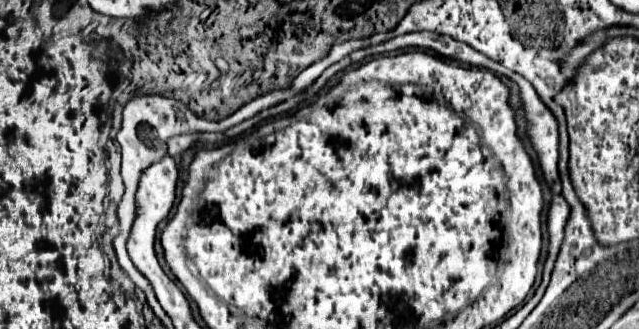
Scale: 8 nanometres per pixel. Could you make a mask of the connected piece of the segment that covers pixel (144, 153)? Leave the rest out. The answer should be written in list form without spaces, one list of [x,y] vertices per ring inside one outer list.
[[[316,63],[316,65],[310,65],[306,67],[306,79],[300,81],[298,89],[294,87],[288,87],[288,89],[280,89],[276,93],[272,91],[266,91],[258,97],[254,97],[250,103],[242,105],[238,111],[234,111],[230,117],[222,119],[222,121],[208,121],[208,119],[202,119],[198,117],[194,111],[190,111],[184,103],[176,101],[176,99],[168,99],[168,97],[160,97],[160,95],[134,95],[126,105],[124,105],[124,111],[122,111],[122,127],[120,131],[116,133],[116,141],[120,143],[122,147],[122,179],[124,179],[124,195],[122,195],[122,201],[118,203],[118,223],[120,223],[120,231],[118,235],[114,237],[112,245],[114,245],[114,251],[116,251],[116,257],[118,257],[118,263],[122,267],[122,271],[132,279],[132,283],[138,287],[138,289],[146,289],[146,279],[142,279],[142,275],[138,275],[138,271],[134,271],[134,265],[130,263],[130,257],[128,257],[128,251],[126,251],[126,239],[128,239],[128,233],[130,233],[130,223],[132,219],[126,217],[126,211],[134,209],[134,191],[138,189],[138,179],[142,175],[142,167],[148,167],[150,163],[156,163],[162,155],[166,155],[166,139],[170,139],[170,135],[180,135],[180,133],[186,133],[186,131],[198,131],[198,133],[204,133],[204,131],[225,131],[228,127],[244,121],[244,119],[250,119],[254,117],[256,113],[260,113],[262,109],[268,109],[292,95],[296,95],[298,91],[302,91],[304,87],[308,87],[310,83],[314,83],[316,77],[320,77],[320,73],[328,67],[330,63]]]

